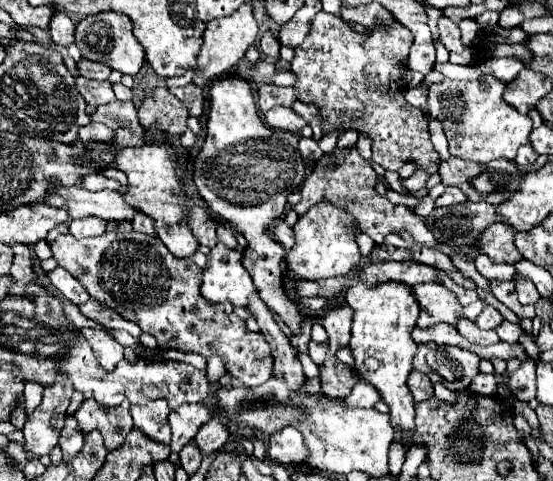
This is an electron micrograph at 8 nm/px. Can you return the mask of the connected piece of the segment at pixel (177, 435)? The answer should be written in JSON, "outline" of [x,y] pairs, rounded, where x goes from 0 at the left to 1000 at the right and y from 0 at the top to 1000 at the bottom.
{"outline":[[[347,838],[322,846],[304,863],[307,888],[311,888],[311,917],[307,917],[307,938],[322,942],[340,917],[351,913],[354,896],[362,892],[365,879],[373,879],[383,867],[380,850],[365,838]]]}

